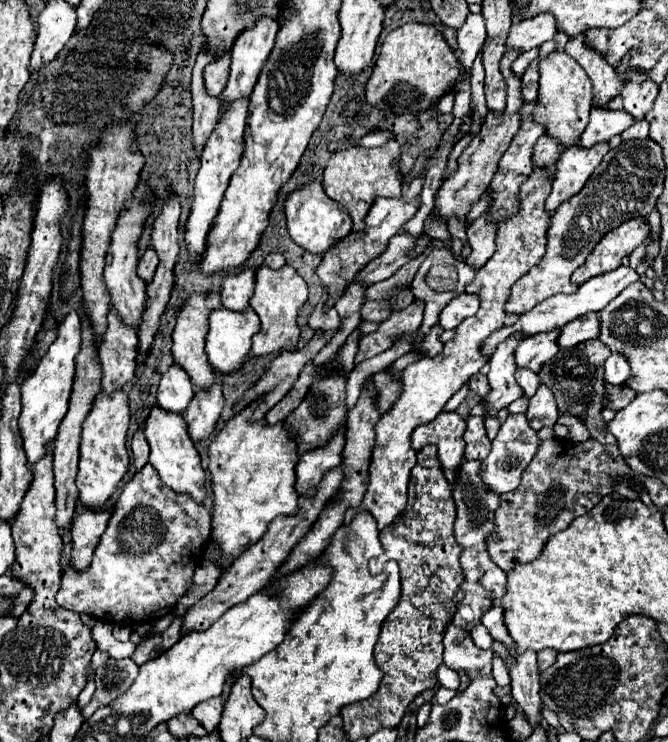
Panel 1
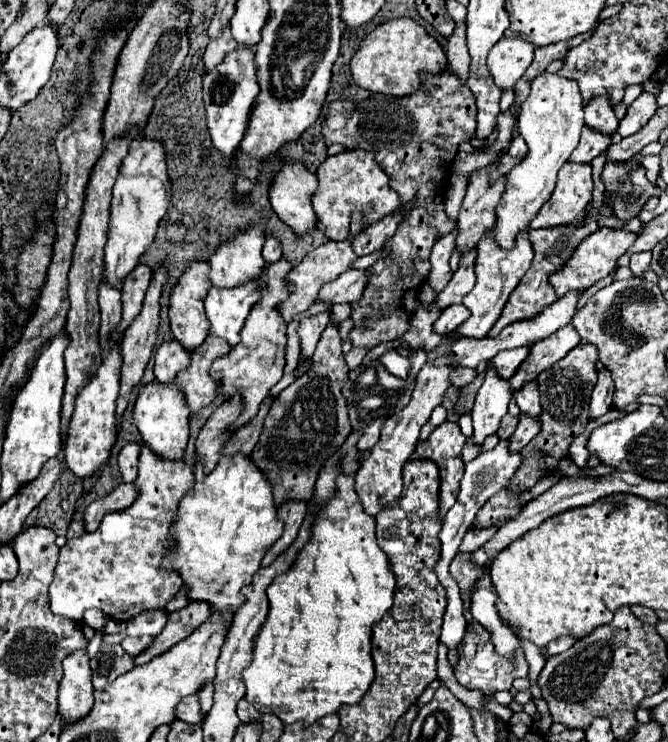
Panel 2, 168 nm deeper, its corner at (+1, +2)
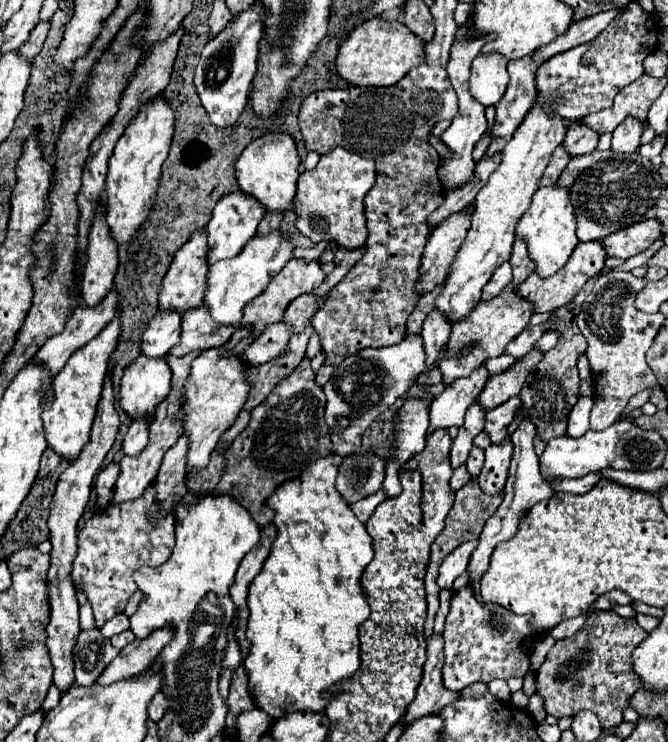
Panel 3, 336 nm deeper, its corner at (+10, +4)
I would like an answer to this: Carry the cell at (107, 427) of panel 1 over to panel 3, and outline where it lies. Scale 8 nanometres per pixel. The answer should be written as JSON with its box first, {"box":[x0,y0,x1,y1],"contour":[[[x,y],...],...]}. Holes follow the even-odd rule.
{"box":[42,318,120,460],"contour":[[[116,318],[96,336],[96,340],[76,350],[52,382],[56,398],[52,402],[52,408],[42,412],[42,422],[44,422],[44,436],[46,436],[48,446],[62,458],[76,460],[82,448],[90,442],[90,428],[94,424],[96,406],[100,400],[108,360],[118,344],[118,336],[120,336],[120,320]]]}

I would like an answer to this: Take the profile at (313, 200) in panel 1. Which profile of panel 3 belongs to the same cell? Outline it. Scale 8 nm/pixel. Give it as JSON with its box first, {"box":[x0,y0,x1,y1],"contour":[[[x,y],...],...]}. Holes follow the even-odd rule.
{"box":[236,134,300,212],"contour":[[[268,134],[254,140],[236,160],[236,178],[244,194],[254,196],[270,212],[292,210],[300,156],[296,152],[292,136],[286,134]]]}

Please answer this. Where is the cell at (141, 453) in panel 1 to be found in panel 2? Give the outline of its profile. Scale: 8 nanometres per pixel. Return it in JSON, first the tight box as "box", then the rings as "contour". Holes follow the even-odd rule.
{"box":[119,444,139,482],"contour":[[[127,444],[119,452],[119,470],[123,482],[133,482],[137,478],[137,458],[139,458],[139,444]]]}

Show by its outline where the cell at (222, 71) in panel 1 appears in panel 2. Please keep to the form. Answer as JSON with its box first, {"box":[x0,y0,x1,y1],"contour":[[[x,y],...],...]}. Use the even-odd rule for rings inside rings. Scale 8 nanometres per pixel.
{"box":[205,26,237,70],"contour":[[[225,26],[221,30],[221,34],[217,38],[213,38],[209,42],[207,50],[205,50],[205,66],[207,66],[207,70],[213,70],[223,60],[225,54],[235,50],[235,46],[237,46],[237,42],[235,42],[235,38],[231,34],[231,28]]]}

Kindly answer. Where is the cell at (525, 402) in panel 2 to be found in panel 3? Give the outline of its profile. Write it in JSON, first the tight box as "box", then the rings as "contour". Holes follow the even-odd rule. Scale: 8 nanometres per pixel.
{"box":[466,408,554,584],"contour":[[[520,408],[516,412],[516,418],[518,418],[518,430],[512,434],[512,442],[514,442],[514,454],[512,454],[512,466],[510,466],[510,476],[508,476],[508,482],[506,482],[506,496],[502,500],[502,504],[498,506],[496,514],[486,520],[486,526],[480,534],[480,544],[478,548],[474,550],[472,558],[470,558],[470,564],[466,568],[468,576],[470,576],[470,584],[472,582],[480,582],[482,576],[486,574],[488,566],[490,566],[490,556],[492,556],[492,550],[496,548],[498,542],[504,542],[504,540],[510,540],[514,536],[514,532],[518,530],[518,522],[522,520],[522,514],[528,512],[534,504],[542,502],[542,500],[548,500],[554,490],[550,488],[550,484],[546,484],[542,472],[540,472],[540,462],[538,462],[538,456],[534,452],[534,436],[536,436],[536,426],[532,424],[532,420],[528,416],[524,416],[524,408]]]}

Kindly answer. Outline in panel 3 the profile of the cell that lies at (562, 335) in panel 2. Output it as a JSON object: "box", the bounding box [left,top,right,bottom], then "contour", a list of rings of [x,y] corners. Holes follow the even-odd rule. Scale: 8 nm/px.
{"box":[478,350,544,410],"contour":[[[532,350],[524,358],[518,358],[516,366],[510,366],[510,372],[502,372],[502,376],[492,376],[486,382],[484,392],[478,396],[478,402],[486,410],[492,410],[502,402],[506,402],[508,398],[518,396],[522,384],[526,382],[526,376],[530,374],[530,368],[534,368],[534,364],[540,362],[542,354],[544,354],[542,350]]]}

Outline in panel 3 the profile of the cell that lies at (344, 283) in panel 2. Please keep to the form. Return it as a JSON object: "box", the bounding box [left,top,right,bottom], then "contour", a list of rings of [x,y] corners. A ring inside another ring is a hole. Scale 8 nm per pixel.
{"box":[284,292,326,332],"contour":[[[312,292],[304,294],[304,296],[298,296],[296,300],[290,302],[290,306],[284,314],[284,322],[292,326],[292,332],[300,332],[302,328],[306,328],[306,324],[312,322],[316,310],[322,308],[324,300],[326,300],[326,296],[322,296],[322,300],[318,300],[318,304],[314,304]]]}

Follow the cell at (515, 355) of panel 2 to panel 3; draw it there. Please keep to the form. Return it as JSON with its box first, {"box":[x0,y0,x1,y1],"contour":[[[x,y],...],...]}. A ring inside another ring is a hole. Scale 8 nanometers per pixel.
{"box":[430,364,490,432],"contour":[[[482,364],[482,368],[476,368],[470,376],[444,386],[442,394],[436,396],[430,406],[430,432],[438,428],[462,426],[468,406],[478,398],[488,378],[490,372],[486,372],[486,366]]]}

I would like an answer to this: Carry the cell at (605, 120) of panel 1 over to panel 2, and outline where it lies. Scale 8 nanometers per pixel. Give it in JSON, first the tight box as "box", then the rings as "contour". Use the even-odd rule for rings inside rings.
{"box":[569,130,611,164],"contour":[[[583,130],[581,140],[573,154],[569,156],[569,162],[577,164],[589,164],[593,158],[597,158],[607,146],[611,144],[611,138],[603,138],[603,134],[595,134],[593,130]]]}

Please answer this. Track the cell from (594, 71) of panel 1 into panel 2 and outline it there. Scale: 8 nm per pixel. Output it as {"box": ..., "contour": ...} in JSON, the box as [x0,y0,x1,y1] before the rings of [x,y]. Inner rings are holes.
{"box":[585,98,619,134],"contour":[[[595,98],[595,102],[589,102],[585,108],[585,126],[589,130],[595,130],[599,134],[613,134],[617,130],[619,120],[613,114],[613,108],[603,102],[603,98]]]}

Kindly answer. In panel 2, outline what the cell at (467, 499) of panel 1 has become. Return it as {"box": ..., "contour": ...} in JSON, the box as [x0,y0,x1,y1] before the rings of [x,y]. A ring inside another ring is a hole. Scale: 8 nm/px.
{"box":[451,552,483,608],"contour":[[[469,552],[457,554],[455,560],[451,562],[451,576],[457,580],[457,584],[459,584],[459,588],[461,588],[465,608],[471,604],[471,590],[473,590],[475,580],[479,578],[479,574],[483,574],[483,566],[471,564],[471,562],[469,562],[469,556],[471,556]]]}

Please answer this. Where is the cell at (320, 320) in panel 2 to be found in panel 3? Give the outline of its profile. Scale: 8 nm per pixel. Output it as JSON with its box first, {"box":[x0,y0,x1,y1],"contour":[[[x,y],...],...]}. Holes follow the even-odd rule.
{"box":[242,322,290,364],"contour":[[[278,322],[278,324],[270,324],[270,328],[266,328],[244,352],[242,352],[242,360],[246,360],[248,364],[262,364],[262,362],[270,362],[278,356],[282,356],[286,352],[286,344],[290,342],[290,326],[286,322]]]}

